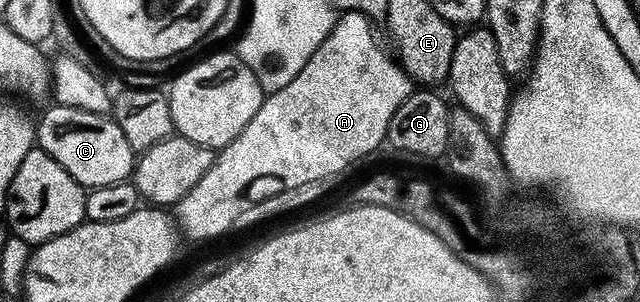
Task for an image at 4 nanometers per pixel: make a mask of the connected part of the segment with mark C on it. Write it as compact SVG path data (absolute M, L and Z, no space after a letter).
M52 103L37 120L37 144L69 173L84 190L113 186L113 182L131 180L137 153L131 149L121 126L107 114L93 114L89 110L77 110L77 106L61 106Z

